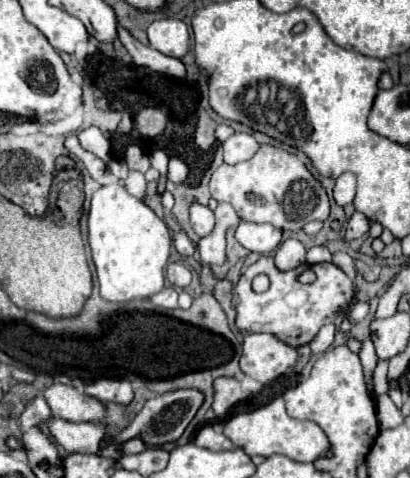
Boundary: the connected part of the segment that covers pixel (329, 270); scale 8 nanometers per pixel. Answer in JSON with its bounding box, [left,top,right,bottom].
[232,256,352,348]

